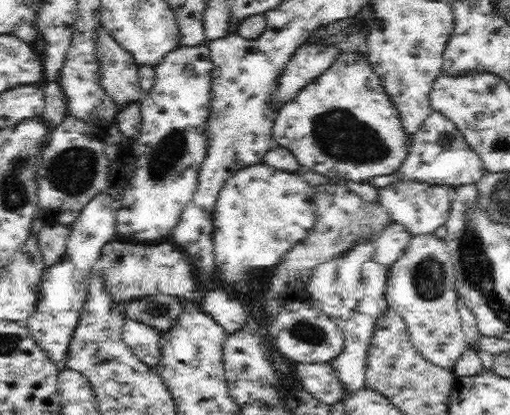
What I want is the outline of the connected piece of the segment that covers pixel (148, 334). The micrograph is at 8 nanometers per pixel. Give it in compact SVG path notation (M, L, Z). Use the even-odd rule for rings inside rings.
M126 318L123 325L123 338L128 347L144 363L156 366L160 359L160 331L148 327L140 322Z

